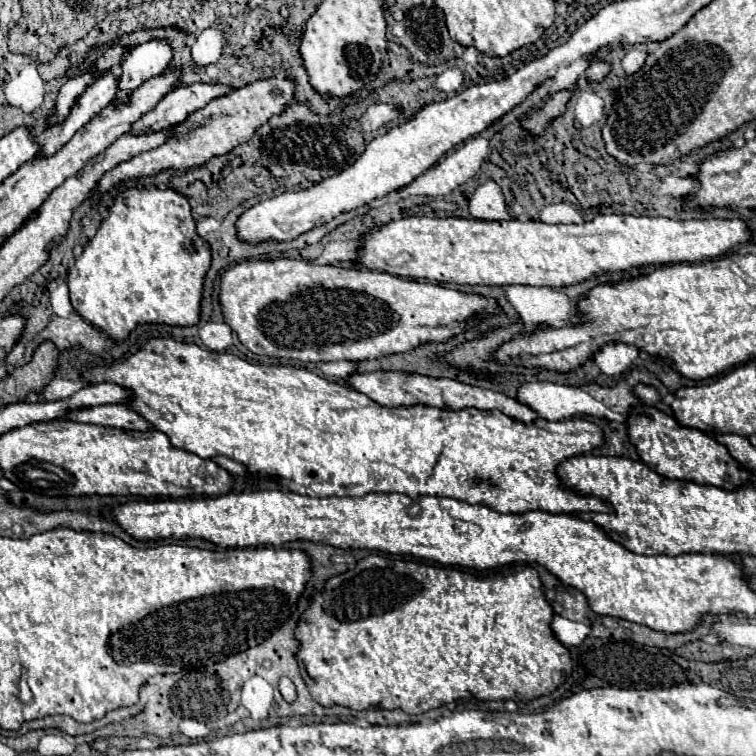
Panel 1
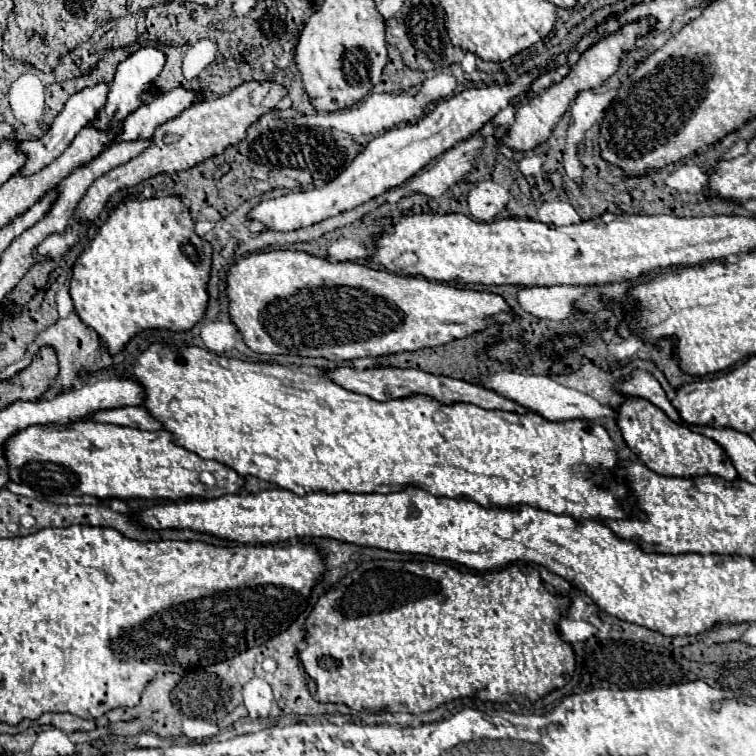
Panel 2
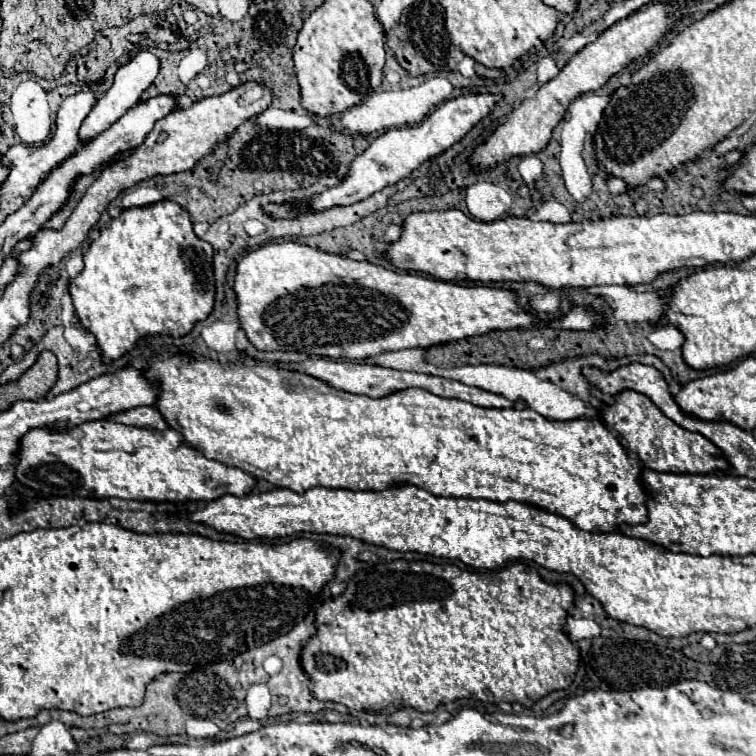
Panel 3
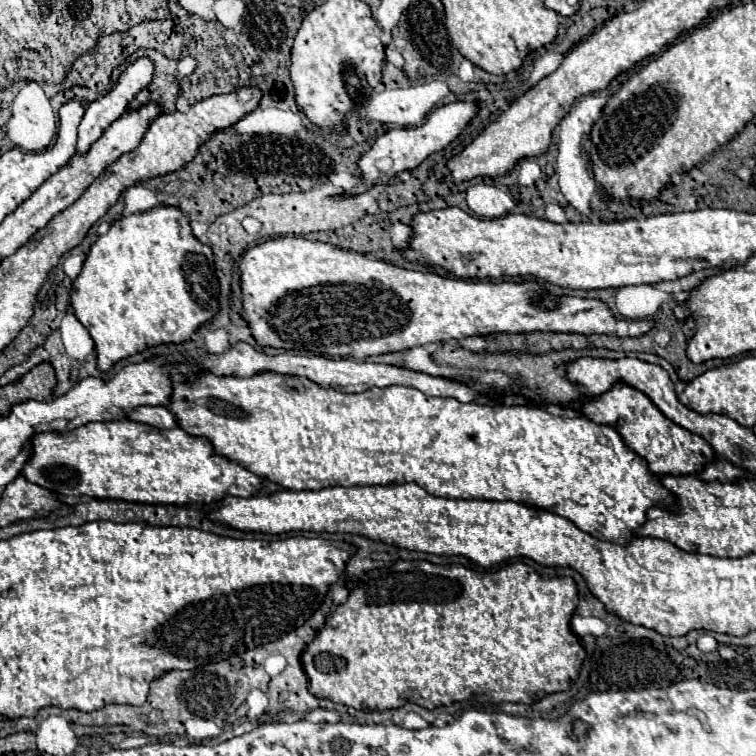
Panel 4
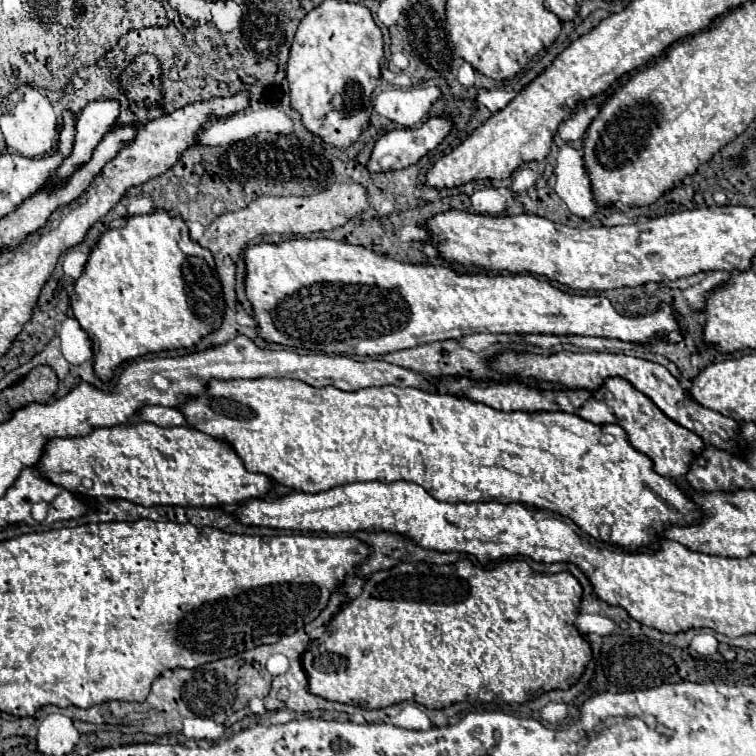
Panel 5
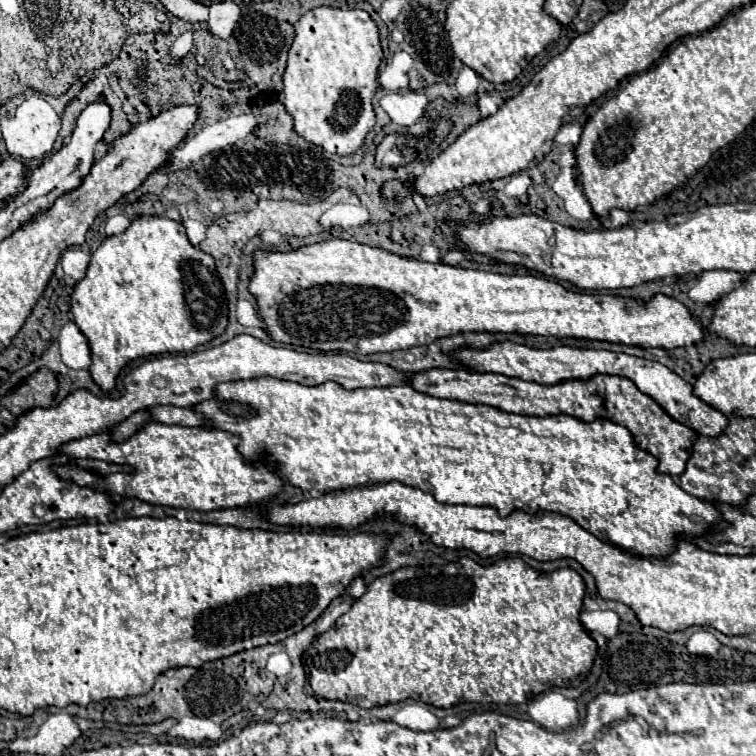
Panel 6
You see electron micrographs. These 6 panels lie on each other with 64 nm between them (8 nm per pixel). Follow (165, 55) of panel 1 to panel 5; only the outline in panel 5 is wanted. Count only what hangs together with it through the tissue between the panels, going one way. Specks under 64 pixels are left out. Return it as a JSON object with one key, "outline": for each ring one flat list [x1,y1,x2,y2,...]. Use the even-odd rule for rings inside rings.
{"outline":[[106,100,106,102,90,102,78,116,76,122,76,142,72,154,64,160,64,164,48,178,48,182,58,182,68,178,78,166,90,160,92,150,102,140,102,136,116,124,116,118,120,114,120,102,118,100]]}

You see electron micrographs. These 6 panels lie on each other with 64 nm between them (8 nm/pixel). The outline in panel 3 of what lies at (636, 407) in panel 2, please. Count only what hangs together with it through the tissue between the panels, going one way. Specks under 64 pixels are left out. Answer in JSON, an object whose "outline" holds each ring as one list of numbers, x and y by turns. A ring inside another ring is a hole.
{"outline":[[624,390,614,396,614,404,602,410,602,420,612,426,628,444,628,448,638,454,642,464,654,472,672,472,672,474,730,474,730,464,718,452,718,448,706,440,702,434,694,434,670,418,666,418,656,404,634,390]]}

